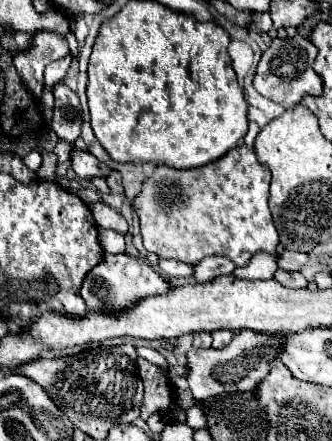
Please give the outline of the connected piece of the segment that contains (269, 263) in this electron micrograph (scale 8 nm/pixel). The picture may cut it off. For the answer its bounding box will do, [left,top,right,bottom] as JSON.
[233,252,277,280]

